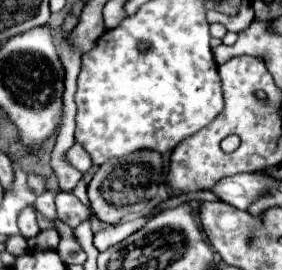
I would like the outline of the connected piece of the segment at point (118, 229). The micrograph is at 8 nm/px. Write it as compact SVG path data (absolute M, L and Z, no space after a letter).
M152 214L150 216L140 216L132 222L120 222L120 224L114 224L114 226L106 226L104 230L94 234L93 244L100 252L104 252L108 246L112 246L116 242L122 242L124 238L128 238L130 234L140 230L150 218L152 218Z

